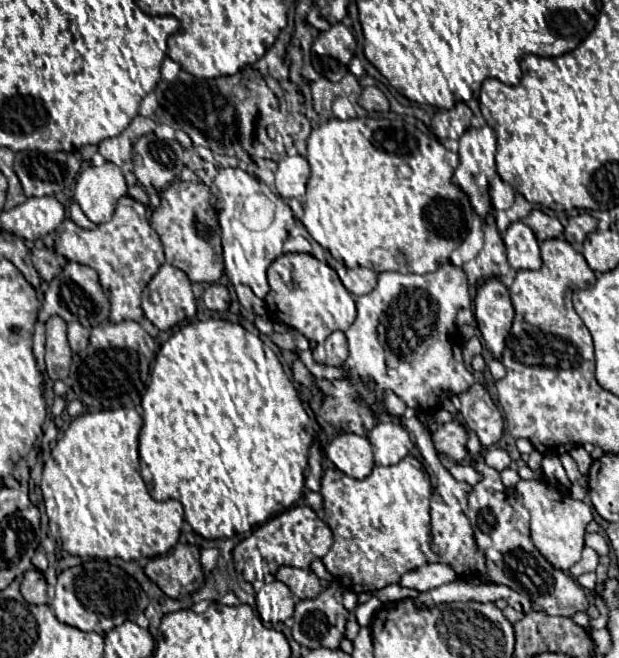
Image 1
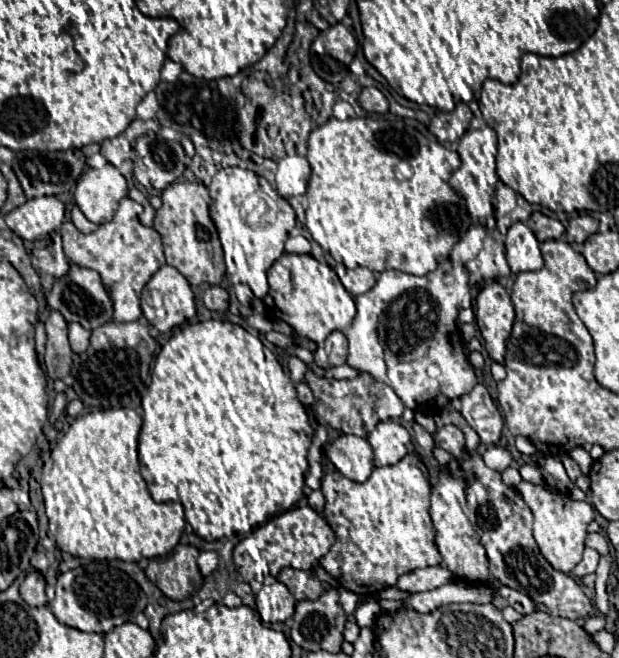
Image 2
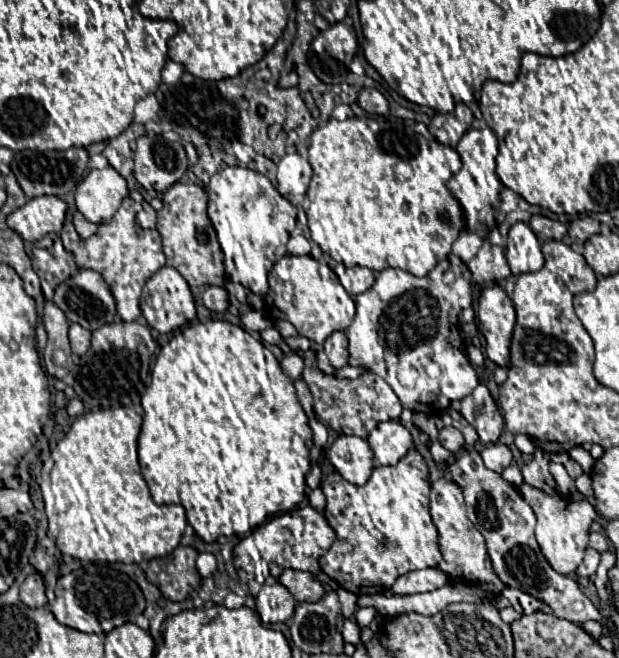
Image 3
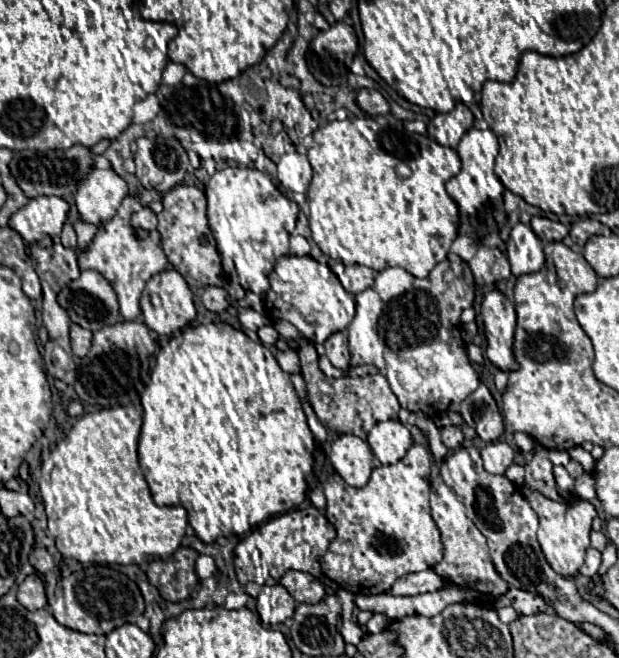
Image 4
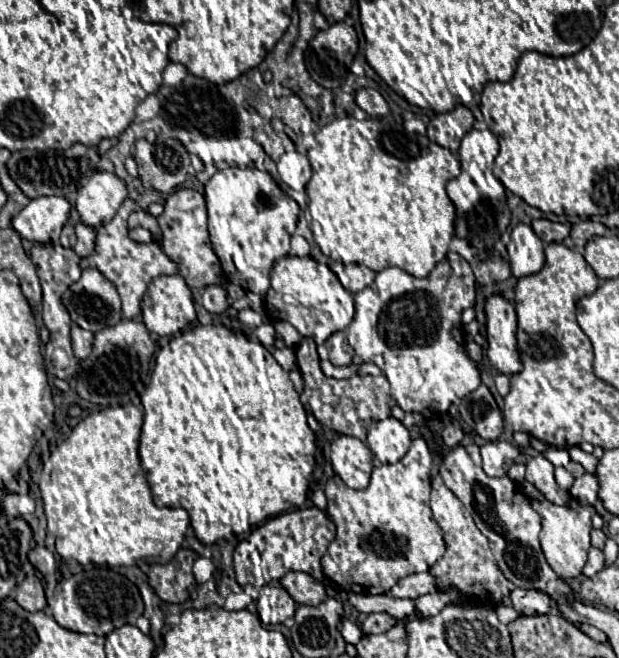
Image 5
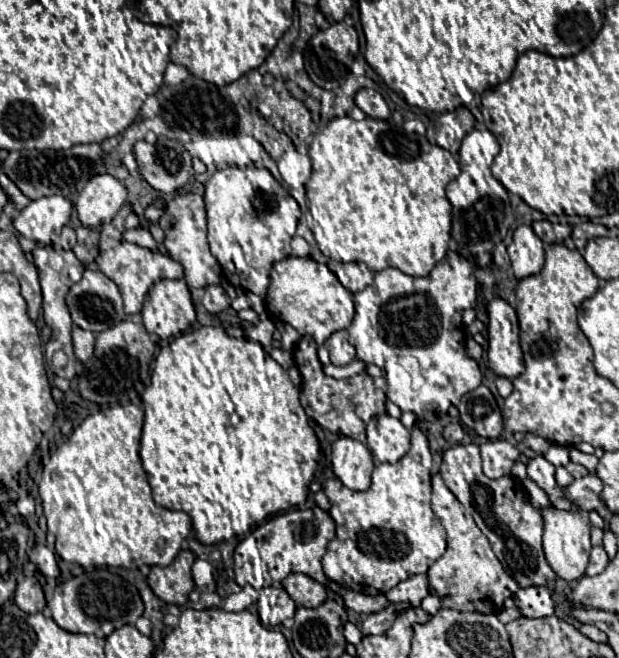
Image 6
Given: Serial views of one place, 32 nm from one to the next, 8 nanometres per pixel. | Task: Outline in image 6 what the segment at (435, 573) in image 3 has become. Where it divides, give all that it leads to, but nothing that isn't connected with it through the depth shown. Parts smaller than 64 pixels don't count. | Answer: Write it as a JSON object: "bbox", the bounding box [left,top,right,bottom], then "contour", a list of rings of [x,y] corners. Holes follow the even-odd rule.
{"bbox":[386,574,430,608],"contour":[[[426,574],[410,576],[408,580],[402,580],[396,588],[392,588],[386,598],[390,602],[410,602],[414,608],[420,604],[420,600],[430,594],[430,584]]]}

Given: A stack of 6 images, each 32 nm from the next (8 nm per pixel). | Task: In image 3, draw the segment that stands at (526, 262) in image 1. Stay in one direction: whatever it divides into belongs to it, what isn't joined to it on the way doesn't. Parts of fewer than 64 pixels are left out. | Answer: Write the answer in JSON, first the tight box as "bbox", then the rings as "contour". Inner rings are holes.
{"bbox":[506,222,544,276],"contour":[[[516,222],[506,238],[506,260],[514,276],[536,272],[544,266],[544,256],[536,234],[524,222]]]}

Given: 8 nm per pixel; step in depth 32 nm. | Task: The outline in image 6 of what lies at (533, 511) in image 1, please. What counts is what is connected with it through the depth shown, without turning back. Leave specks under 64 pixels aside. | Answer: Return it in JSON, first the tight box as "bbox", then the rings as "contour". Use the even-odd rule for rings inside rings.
{"bbox":[540,504,590,582],"contour":[[[552,504],[546,508],[540,508],[540,514],[544,518],[544,534],[542,534],[542,546],[546,560],[550,568],[556,572],[558,578],[572,582],[584,576],[584,570],[590,560],[590,518],[588,512],[574,508],[574,510],[558,510]]]}

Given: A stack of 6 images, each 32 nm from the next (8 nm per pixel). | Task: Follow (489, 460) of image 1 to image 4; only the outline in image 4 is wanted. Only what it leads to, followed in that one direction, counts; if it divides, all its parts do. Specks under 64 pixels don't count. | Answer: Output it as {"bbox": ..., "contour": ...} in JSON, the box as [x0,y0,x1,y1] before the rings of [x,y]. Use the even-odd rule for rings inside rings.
{"bbox":[482,442,514,474],"contour":[[[492,442],[482,448],[484,468],[492,474],[504,474],[514,460],[514,450],[506,442]]]}

